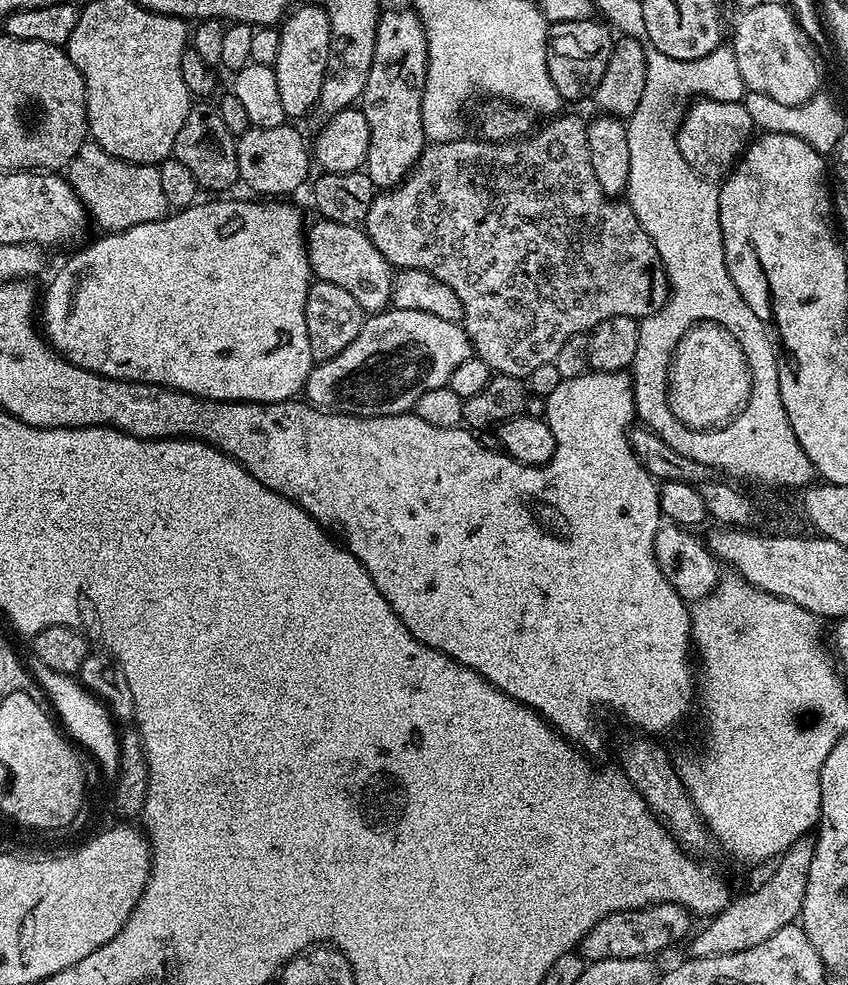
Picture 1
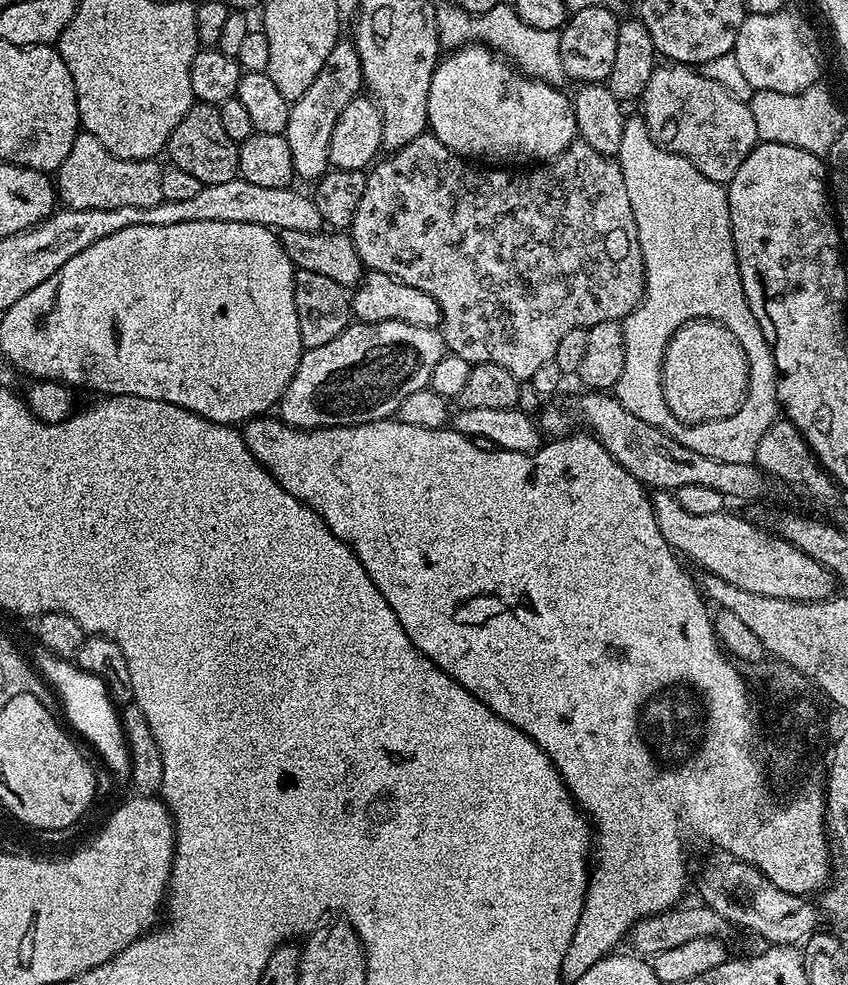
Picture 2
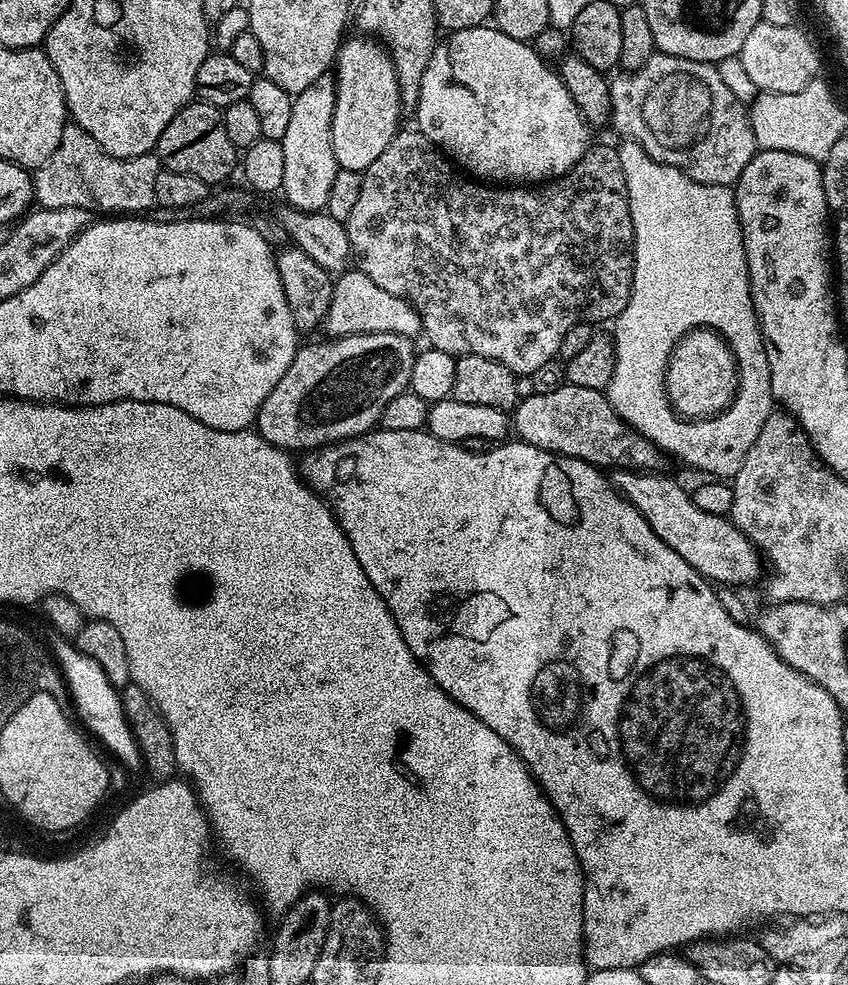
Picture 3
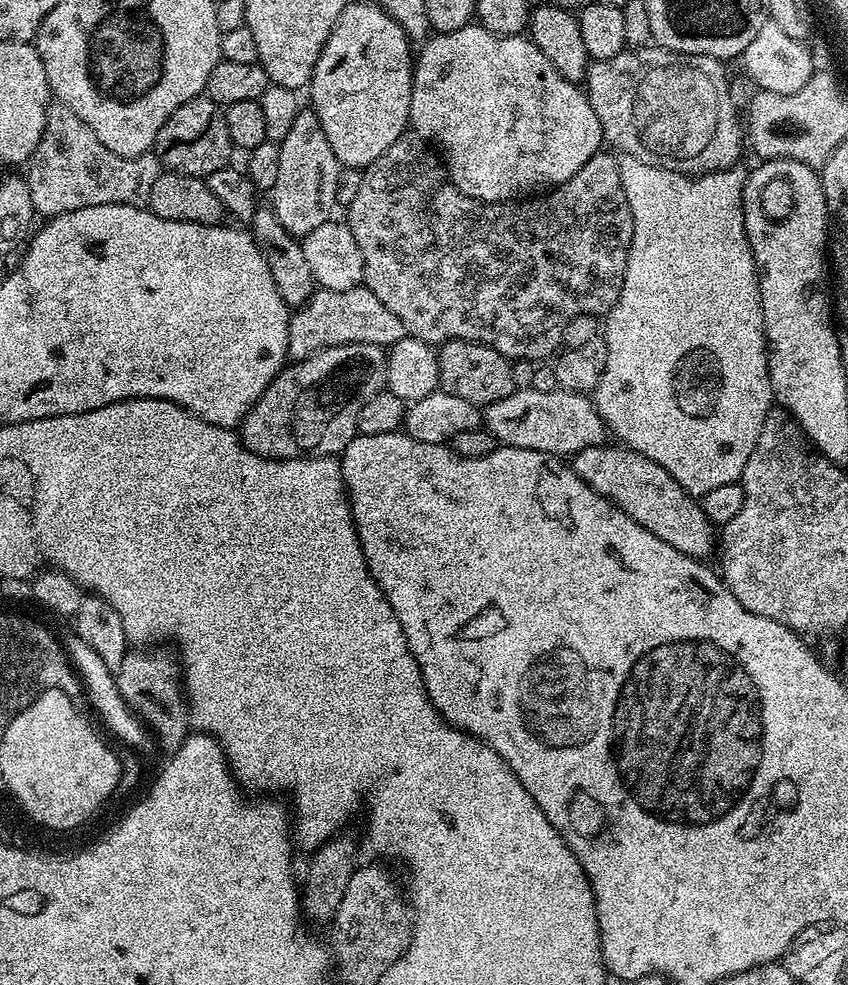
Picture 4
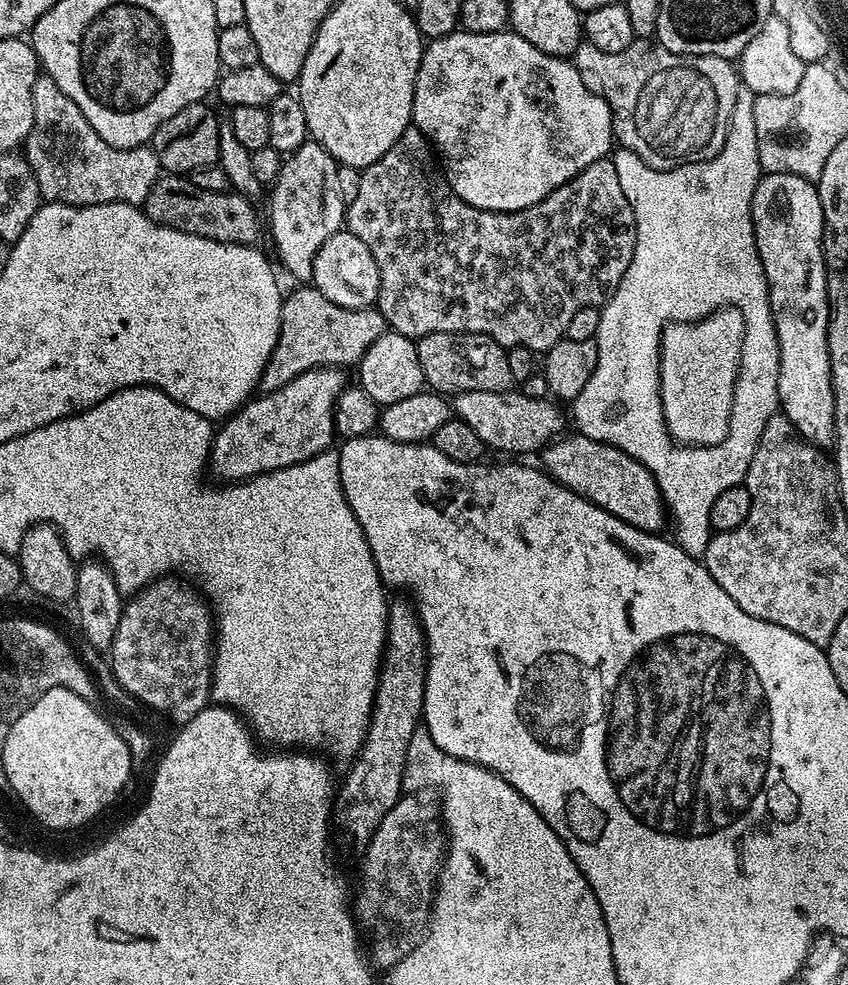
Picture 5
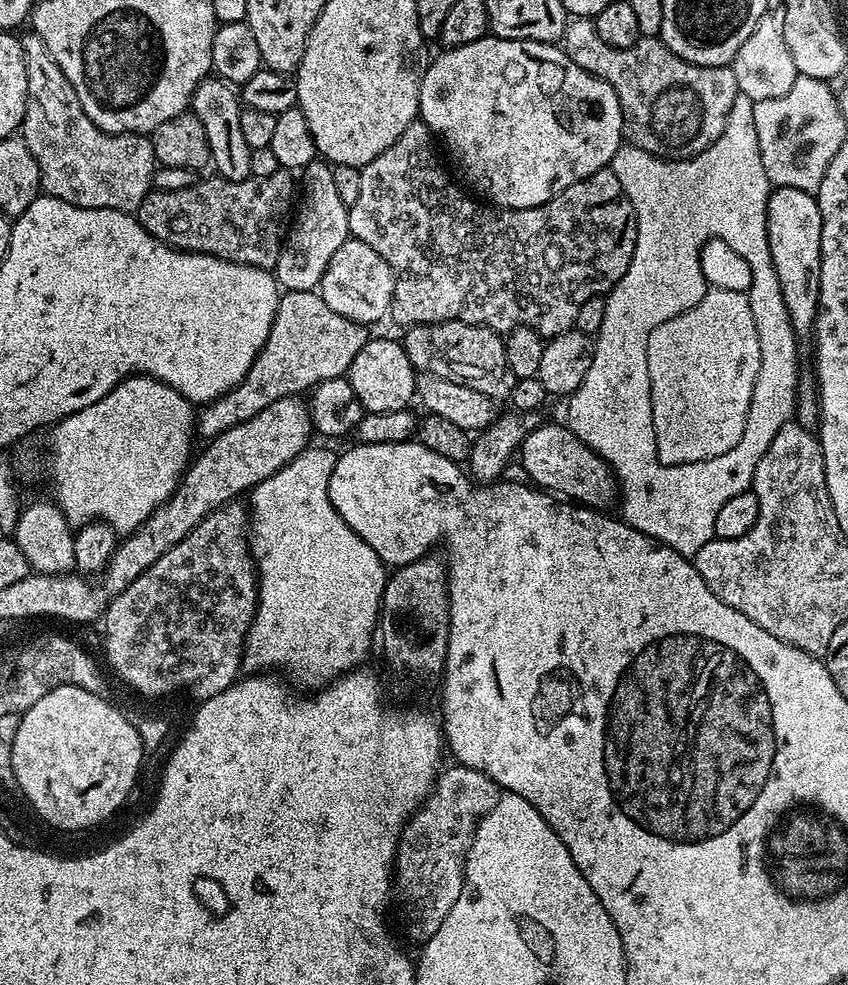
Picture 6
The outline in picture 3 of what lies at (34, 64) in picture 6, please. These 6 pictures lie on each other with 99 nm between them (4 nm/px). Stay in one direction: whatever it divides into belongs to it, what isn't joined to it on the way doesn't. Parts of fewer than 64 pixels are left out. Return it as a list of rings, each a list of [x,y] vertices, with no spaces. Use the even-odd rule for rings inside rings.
[[[69,122],[64,125],[62,140],[54,154],[34,169],[32,195],[42,208],[87,208],[100,211],[100,214],[144,214],[147,208],[157,207],[154,181],[161,170],[160,159],[154,154],[125,160],[106,154],[86,130]]]

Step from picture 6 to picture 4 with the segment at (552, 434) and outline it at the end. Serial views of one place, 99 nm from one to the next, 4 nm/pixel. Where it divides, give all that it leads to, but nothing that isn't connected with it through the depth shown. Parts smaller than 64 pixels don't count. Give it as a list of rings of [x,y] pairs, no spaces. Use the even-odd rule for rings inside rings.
[[[605,442],[576,453],[571,457],[570,466],[578,474],[578,478],[586,482],[586,486],[593,488],[602,498],[617,504],[627,516],[634,518],[634,522],[638,522],[638,526],[650,530],[654,538],[662,538],[666,546],[674,546],[674,550],[697,558],[708,558],[704,556],[710,555],[711,552],[713,555],[718,544],[714,525],[706,518],[706,514],[702,514],[699,503],[689,496],[688,491],[666,470],[662,470],[658,462],[646,458],[646,454],[638,454],[638,450],[630,450],[616,442]]]

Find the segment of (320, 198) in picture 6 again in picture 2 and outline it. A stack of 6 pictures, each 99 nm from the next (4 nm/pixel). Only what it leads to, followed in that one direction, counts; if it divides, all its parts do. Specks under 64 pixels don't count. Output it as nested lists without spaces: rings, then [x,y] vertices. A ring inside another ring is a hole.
[[[342,38],[334,50],[330,50],[330,58],[326,58],[326,66],[318,70],[318,78],[314,78],[310,90],[290,104],[290,122],[284,135],[288,138],[290,156],[294,158],[294,170],[299,179],[315,182],[329,171],[330,134],[334,134],[334,122],[338,122],[338,114],[350,106],[354,97],[361,95],[364,87],[364,71],[358,50],[351,39]]]

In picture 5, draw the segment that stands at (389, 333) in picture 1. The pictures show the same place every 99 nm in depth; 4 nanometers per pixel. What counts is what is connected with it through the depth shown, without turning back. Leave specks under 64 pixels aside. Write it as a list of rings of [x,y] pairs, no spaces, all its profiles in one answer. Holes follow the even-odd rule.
[[[311,368],[286,382],[286,386],[263,393],[259,397],[261,400],[249,399],[244,407],[215,429],[210,457],[211,475],[213,472],[221,476],[224,482],[250,480],[263,472],[294,466],[320,452],[329,451],[336,431],[336,400],[346,387],[344,375],[338,368]]]

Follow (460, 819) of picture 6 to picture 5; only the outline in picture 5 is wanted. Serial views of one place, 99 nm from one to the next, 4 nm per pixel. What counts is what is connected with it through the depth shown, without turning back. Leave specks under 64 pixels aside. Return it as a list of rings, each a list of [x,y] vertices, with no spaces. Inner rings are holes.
[[[421,790],[401,795],[400,801],[382,818],[367,848],[363,849],[360,889],[354,892],[354,915],[366,937],[367,955],[377,969],[391,969],[392,965],[402,962],[402,958],[406,958],[406,954],[413,952],[424,940],[445,855],[446,829],[442,823],[442,804],[437,793]]]

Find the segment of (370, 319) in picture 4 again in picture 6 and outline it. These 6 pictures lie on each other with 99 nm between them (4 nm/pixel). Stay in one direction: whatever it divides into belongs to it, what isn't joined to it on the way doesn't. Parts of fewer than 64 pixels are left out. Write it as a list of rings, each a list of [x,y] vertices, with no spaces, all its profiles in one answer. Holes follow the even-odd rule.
[[[319,291],[284,292],[270,326],[270,334],[258,358],[254,358],[246,378],[242,378],[240,385],[231,388],[224,396],[199,409],[194,420],[195,431],[199,435],[201,432],[205,441],[210,441],[230,430],[230,426],[238,426],[254,418],[254,414],[266,410],[266,406],[278,402],[278,398],[300,396],[317,384],[345,375],[354,358],[358,358],[358,350],[366,346],[369,338],[370,332],[365,325],[342,318],[342,314],[334,314]]]

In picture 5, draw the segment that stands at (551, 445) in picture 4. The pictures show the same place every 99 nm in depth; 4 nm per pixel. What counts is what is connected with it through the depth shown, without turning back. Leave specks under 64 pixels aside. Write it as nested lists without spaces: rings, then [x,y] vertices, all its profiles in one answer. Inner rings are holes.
[[[470,390],[455,393],[454,396],[455,419],[466,422],[466,426],[471,426],[489,449],[497,448],[500,452],[539,453],[557,439],[565,428],[564,420],[555,406],[557,407],[551,399],[526,398],[526,394],[519,390],[511,392]]]

